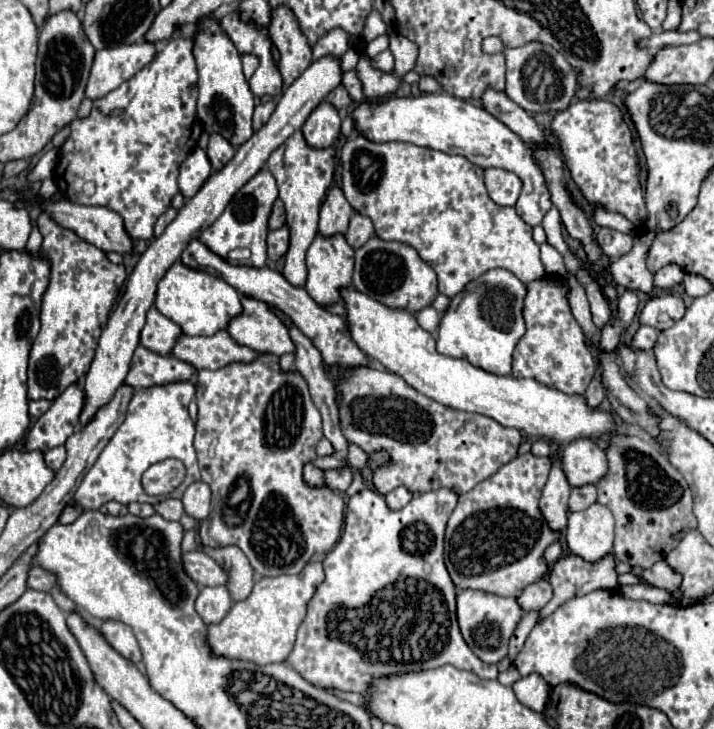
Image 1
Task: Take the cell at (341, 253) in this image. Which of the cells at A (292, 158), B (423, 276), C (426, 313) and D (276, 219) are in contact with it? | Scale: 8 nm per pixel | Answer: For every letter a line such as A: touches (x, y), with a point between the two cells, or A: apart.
A: touches (306, 261)
B: touches (353, 268)
C: apart
D: apart

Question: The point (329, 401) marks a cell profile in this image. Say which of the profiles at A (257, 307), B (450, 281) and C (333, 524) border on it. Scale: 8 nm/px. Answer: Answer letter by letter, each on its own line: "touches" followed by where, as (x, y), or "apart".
A: touches (283, 325)
B: apart
C: touches (312, 401)

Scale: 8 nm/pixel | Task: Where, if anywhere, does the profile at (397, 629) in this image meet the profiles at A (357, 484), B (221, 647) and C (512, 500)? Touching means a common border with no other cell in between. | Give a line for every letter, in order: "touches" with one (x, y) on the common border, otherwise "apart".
A: touches (359, 491)
B: touches (307, 608)
C: touches (444, 544)

